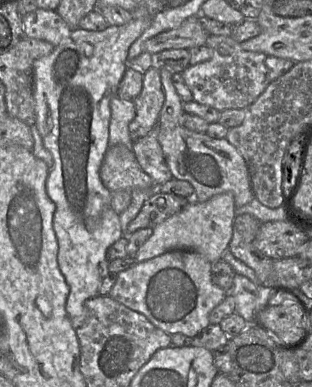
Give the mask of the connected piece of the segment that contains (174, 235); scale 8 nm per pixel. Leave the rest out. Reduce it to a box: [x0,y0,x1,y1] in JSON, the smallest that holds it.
[135,192,235,263]

